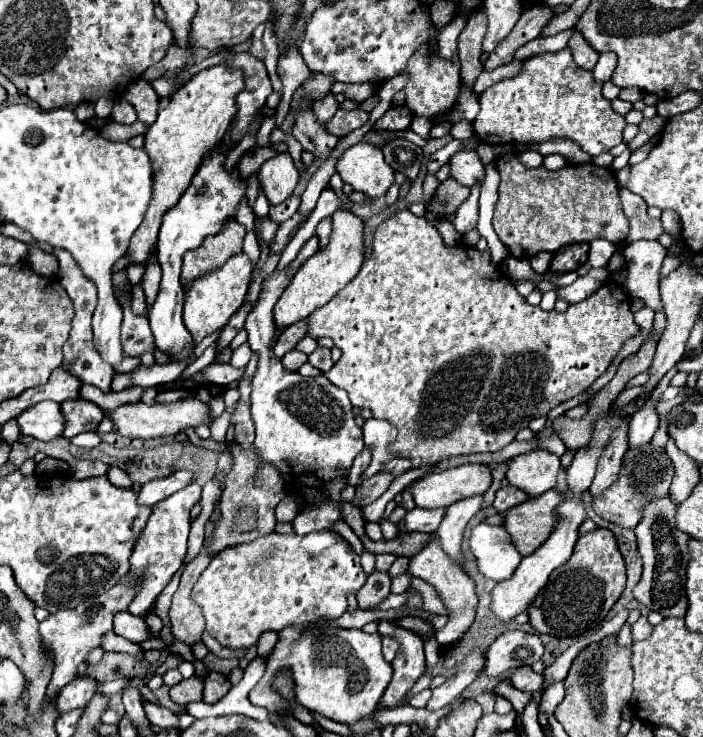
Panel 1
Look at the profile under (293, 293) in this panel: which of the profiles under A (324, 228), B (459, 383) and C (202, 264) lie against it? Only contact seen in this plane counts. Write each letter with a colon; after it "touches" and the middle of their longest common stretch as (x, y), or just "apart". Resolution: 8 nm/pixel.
A: touches (330, 235)
B: touches (338, 291)
C: apart

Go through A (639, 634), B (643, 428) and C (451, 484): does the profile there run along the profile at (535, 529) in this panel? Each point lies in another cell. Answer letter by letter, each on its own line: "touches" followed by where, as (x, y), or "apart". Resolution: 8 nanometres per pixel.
A: apart
B: apart
C: apart

